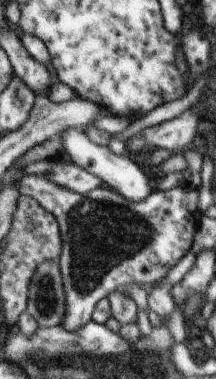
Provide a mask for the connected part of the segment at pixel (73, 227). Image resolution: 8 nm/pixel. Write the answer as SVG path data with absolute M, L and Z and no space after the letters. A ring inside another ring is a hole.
M26 175L17 183L22 196L31 196L50 211L60 223L63 234L63 255L61 271L65 280L68 297L68 314L65 327L72 332L93 322L98 305L109 299L112 293L124 289L126 285L152 283L164 279L168 272L192 247L194 223L198 215L198 187L187 184L174 187L166 193L154 191L148 199L134 202L127 199L118 190L107 185L83 195L51 181L45 175Z

